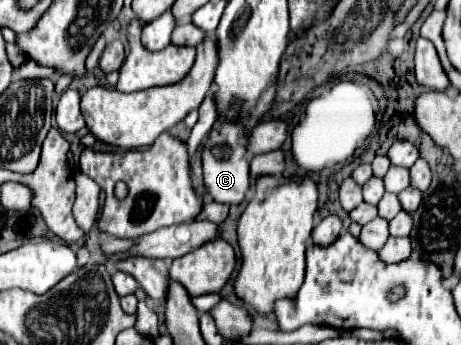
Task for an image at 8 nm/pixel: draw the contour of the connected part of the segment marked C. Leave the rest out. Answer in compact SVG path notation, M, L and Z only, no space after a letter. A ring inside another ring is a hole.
M215 121L213 129L209 131L203 143L201 163L203 163L203 181L205 181L203 193L209 195L215 203L233 205L233 203L241 203L249 195L251 189L249 159L247 159L245 137L241 137L241 125L237 125L237 121Z

